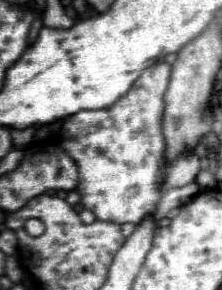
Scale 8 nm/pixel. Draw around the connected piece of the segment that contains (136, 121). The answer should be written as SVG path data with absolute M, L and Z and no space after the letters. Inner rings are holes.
M165 61L155 63L155 67L149 67L147 71L143 71L143 75L133 83L135 87L131 87L131 91L123 95L119 101L115 101L111 107L97 109L97 111L79 111L63 119L61 149L77 163L77 169L79 169L79 185L75 189L81 195L79 205L95 213L99 221L111 221L117 225L123 225L123 223L139 225L145 217L155 213L157 203L163 197L165 179L167 179L167 173L165 173L167 143L161 131L161 123L163 123L163 111L165 111L163 97L167 91L169 75L171 75L169 63Z

